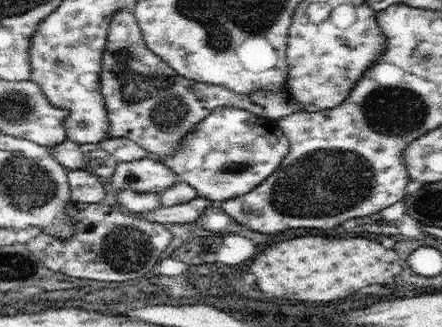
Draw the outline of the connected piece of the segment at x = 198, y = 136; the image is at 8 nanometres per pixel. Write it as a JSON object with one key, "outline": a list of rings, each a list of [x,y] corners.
{"outline":[[[221,106],[211,110],[211,113],[204,117],[200,124],[196,124],[193,131],[186,134],[173,155],[153,157],[168,166],[180,180],[193,186],[197,190],[197,196],[214,202],[223,202],[229,198],[248,194],[255,186],[264,182],[280,166],[288,151],[289,140],[276,120],[259,117],[257,114],[238,107]]]}

